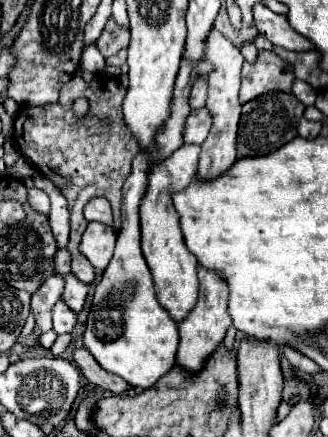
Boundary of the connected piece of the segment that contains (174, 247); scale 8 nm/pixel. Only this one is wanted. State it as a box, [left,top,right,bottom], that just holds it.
[141,145,199,323]

